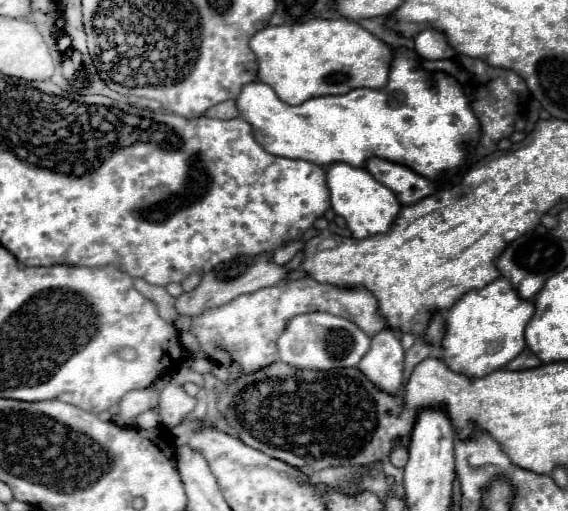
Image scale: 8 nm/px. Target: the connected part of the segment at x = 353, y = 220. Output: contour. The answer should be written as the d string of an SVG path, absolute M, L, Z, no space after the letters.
M334 163L326 169L328 189L330 189L330 201L336 215L346 219L346 225L356 239L364 239L376 233L386 233L392 227L392 221L396 221L396 213L400 213L402 205L398 203L396 195L378 183L366 169L350 167L348 163Z

